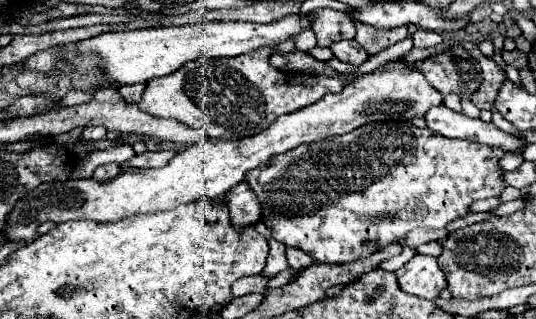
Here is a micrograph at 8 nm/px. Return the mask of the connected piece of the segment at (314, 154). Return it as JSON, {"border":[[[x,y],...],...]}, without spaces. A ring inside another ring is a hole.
{"border":[[[387,120],[365,124],[343,136],[329,136],[307,146],[297,146],[271,158],[269,166],[259,168],[257,176],[249,174],[249,182],[263,206],[261,220],[269,226],[275,240],[281,240],[285,246],[301,248],[319,262],[345,264],[367,258],[403,240],[413,228],[445,228],[449,222],[467,216],[475,200],[501,196],[507,188],[505,180],[501,180],[501,172],[505,170],[499,164],[505,154],[501,148],[489,148],[487,144],[437,136],[429,132],[429,128],[413,126],[413,122]],[[381,212],[387,212],[391,222],[385,220],[373,226],[365,218],[367,214]]]}

